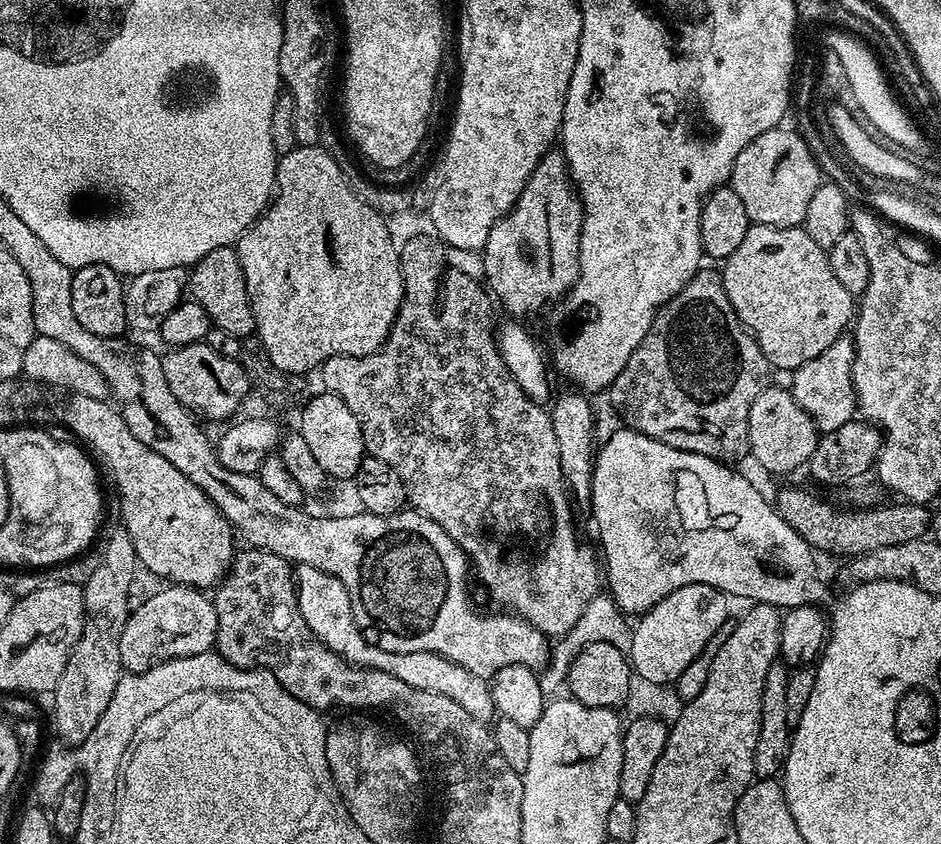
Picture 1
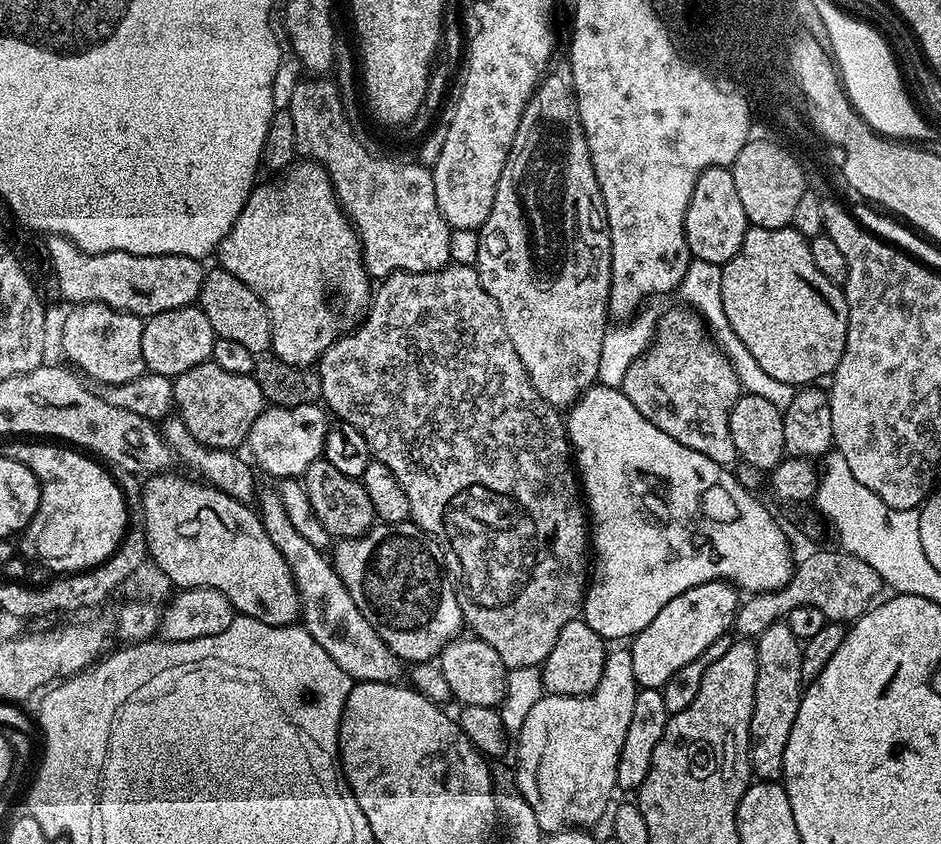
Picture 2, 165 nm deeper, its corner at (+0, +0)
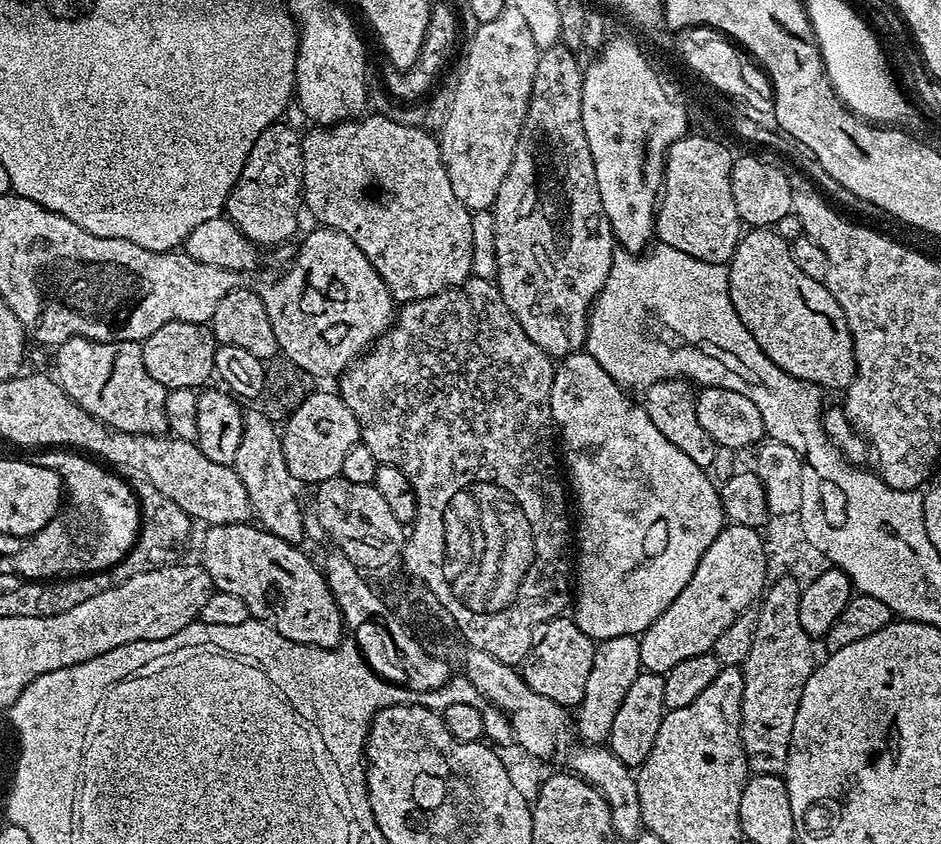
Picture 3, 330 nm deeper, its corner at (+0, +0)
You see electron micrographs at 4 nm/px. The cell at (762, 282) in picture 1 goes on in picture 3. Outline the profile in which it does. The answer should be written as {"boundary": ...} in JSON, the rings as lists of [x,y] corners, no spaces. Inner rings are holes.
{"boundary":[[[752,228],[741,235],[726,267],[730,302],[738,318],[742,318],[742,326],[750,330],[754,342],[758,342],[774,366],[786,370],[786,374],[794,378],[818,384],[825,390],[843,390],[850,386],[856,373],[856,359],[842,306],[834,302],[834,294],[830,294],[824,281],[809,278],[807,274],[802,274],[802,270],[798,270],[789,241],[783,240],[772,228]]]}

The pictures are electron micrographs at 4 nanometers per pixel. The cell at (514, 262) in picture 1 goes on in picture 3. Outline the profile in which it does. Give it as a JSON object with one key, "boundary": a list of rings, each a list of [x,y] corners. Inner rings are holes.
{"boundary":[[[561,42],[551,44],[537,55],[526,118],[510,170],[506,170],[502,186],[498,186],[498,198],[491,209],[496,255],[494,283],[530,342],[553,358],[569,356],[585,347],[588,314],[610,274],[614,251],[612,223],[602,210],[594,158],[590,154],[590,142],[586,142],[586,130],[582,130],[584,74],[576,58],[577,53]]]}

